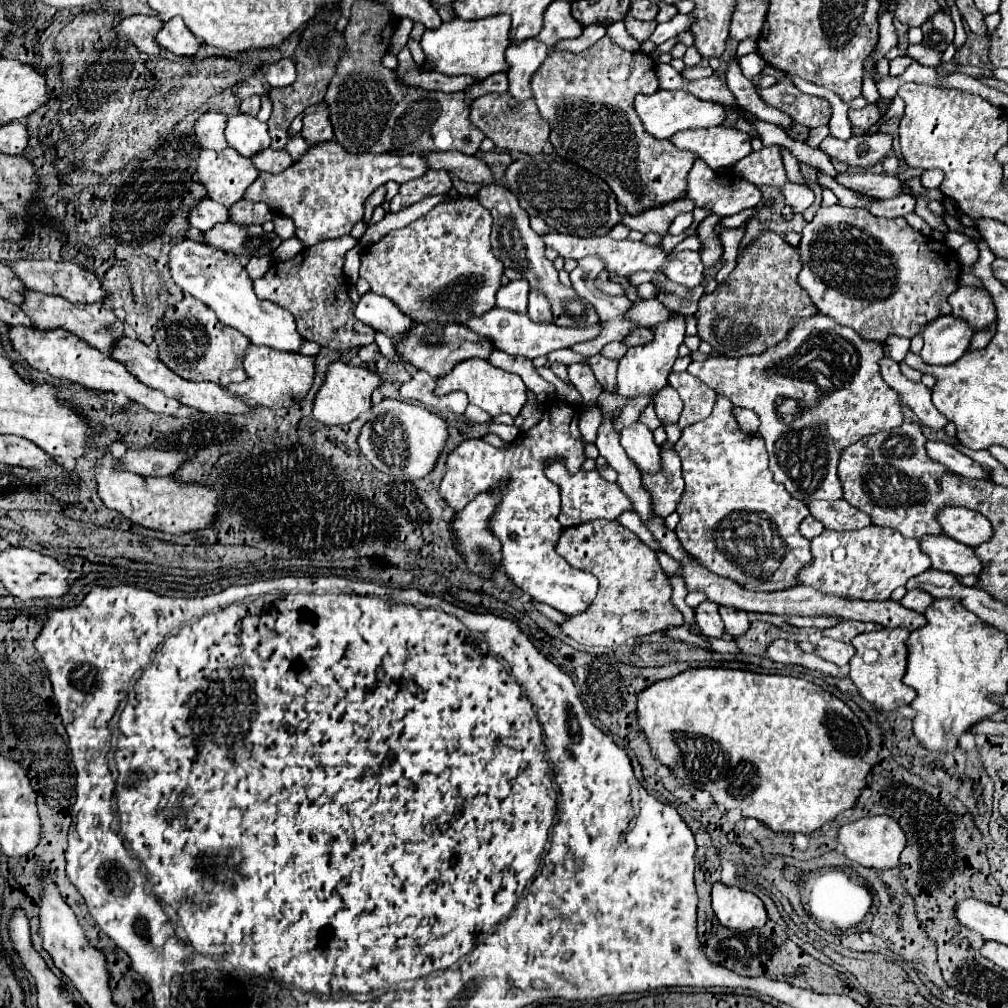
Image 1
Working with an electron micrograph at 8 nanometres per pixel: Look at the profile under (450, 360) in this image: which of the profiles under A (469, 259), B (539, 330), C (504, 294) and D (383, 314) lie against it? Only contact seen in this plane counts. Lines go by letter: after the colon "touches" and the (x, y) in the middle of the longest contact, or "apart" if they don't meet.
A: touches (439, 323)
B: touches (480, 335)
C: apart
D: touches (405, 335)

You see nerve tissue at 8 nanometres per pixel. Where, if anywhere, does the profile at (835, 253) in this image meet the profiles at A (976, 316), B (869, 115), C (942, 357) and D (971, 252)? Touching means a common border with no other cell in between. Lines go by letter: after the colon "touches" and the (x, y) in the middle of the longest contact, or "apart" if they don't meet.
A: touches (949, 296)
B: apart
C: touches (934, 320)
D: touches (958, 258)

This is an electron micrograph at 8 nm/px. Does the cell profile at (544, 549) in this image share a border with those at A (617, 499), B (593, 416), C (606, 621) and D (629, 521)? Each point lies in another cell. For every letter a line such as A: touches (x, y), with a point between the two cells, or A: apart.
A: touches (559, 494)
B: touches (577, 425)
C: touches (581, 570)
D: apart

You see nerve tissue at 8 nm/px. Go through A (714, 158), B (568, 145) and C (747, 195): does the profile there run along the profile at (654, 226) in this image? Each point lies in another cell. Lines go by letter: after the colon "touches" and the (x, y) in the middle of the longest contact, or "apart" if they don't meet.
A: apart
B: touches (653, 208)
C: touches (691, 200)

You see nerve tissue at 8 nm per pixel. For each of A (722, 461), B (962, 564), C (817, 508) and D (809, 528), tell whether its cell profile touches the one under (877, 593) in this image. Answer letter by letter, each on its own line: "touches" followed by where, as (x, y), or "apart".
A: touches (808, 564)
B: touches (925, 552)
C: touches (848, 530)
D: touches (818, 536)

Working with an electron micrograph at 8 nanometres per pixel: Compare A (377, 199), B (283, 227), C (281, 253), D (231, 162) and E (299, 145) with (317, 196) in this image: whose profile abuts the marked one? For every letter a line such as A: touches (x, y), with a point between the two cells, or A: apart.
A: touches (368, 198)
B: touches (289, 218)
C: touches (299, 241)
D: touches (251, 184)
E: touches (302, 154)

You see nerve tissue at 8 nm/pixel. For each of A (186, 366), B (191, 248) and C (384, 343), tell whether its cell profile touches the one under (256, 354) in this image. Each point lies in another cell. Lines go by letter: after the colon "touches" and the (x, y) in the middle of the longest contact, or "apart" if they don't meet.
A: touches (243, 368)
B: touches (274, 348)
C: apart

